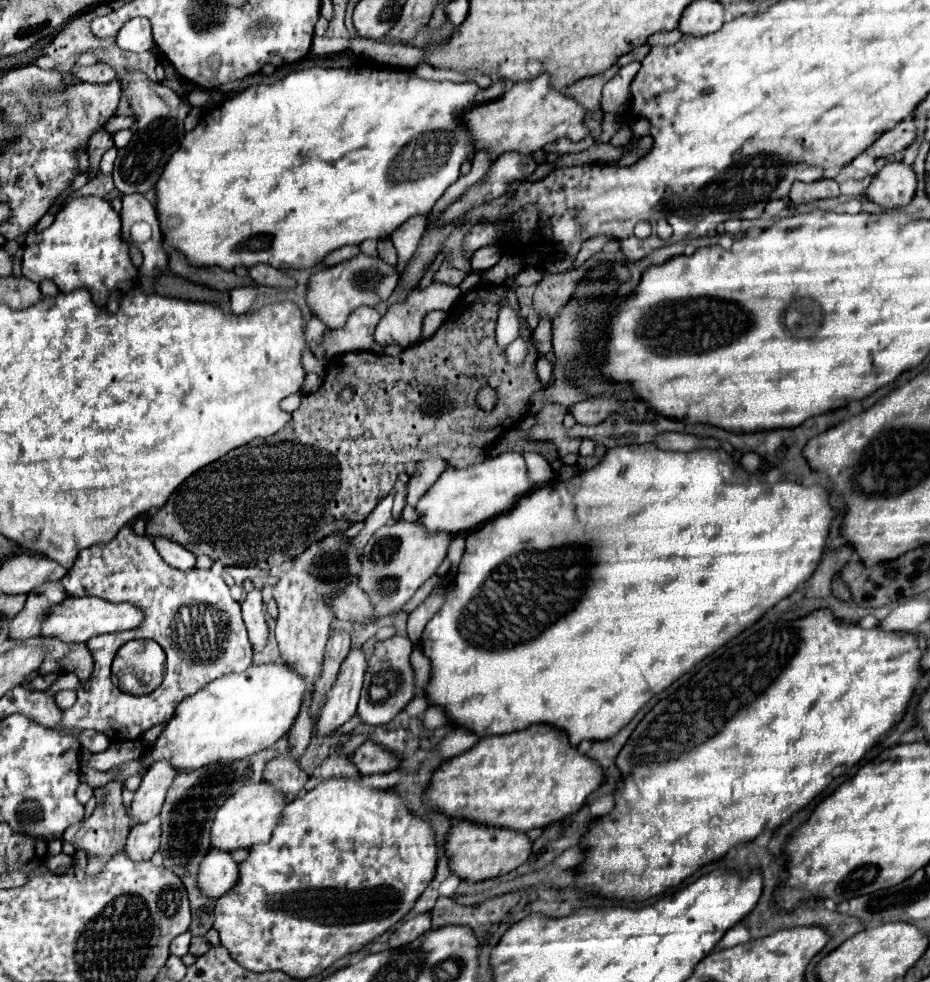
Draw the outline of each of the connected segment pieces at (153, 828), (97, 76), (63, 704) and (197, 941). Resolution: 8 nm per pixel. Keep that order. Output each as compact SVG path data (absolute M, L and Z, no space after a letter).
M156 816L146 824L138 824L130 830L124 852L130 856L130 860L142 862L150 860L158 846L160 846L160 818Z
M92 64L92 66L74 66L70 70L70 74L78 76L78 80L82 82L92 82L92 84L106 84L110 80L116 78L114 68L110 68L108 64Z
M62 690L62 692L56 694L56 704L58 704L62 710L70 708L74 702L76 702L76 692L74 692L74 690Z
M198 936L198 938L192 938L192 944L190 944L190 950L188 950L188 952L198 958L198 956L206 954L208 948L210 948L210 944L206 942L206 938L204 938L204 936Z

